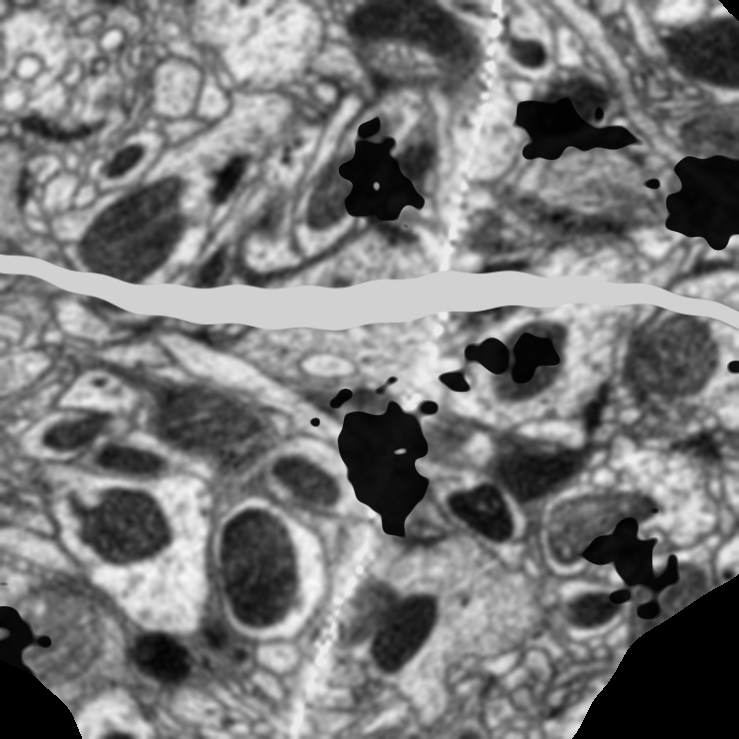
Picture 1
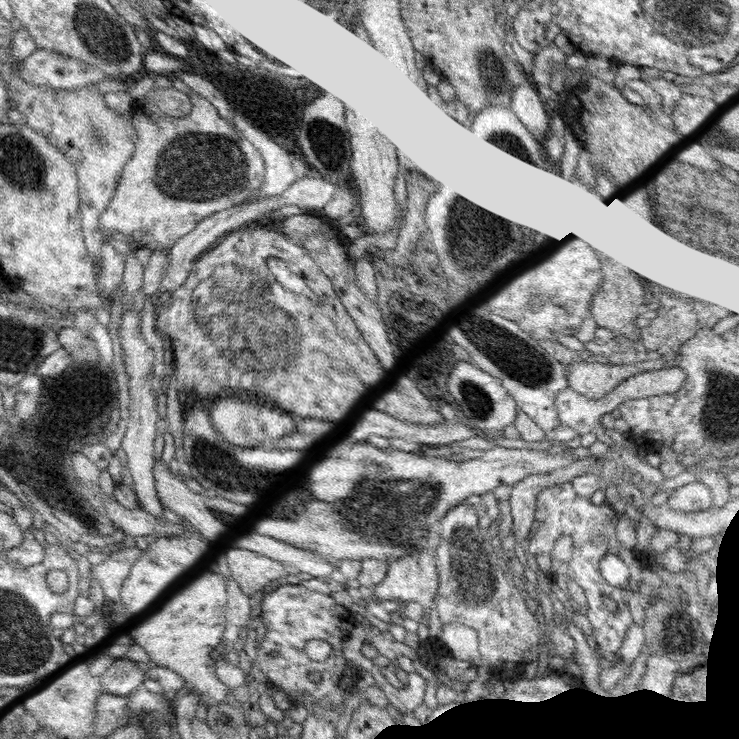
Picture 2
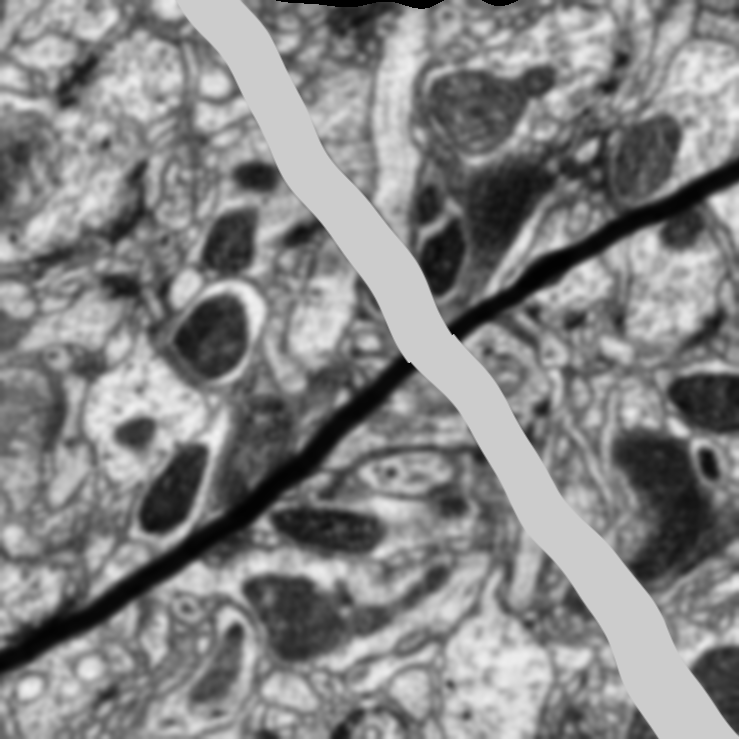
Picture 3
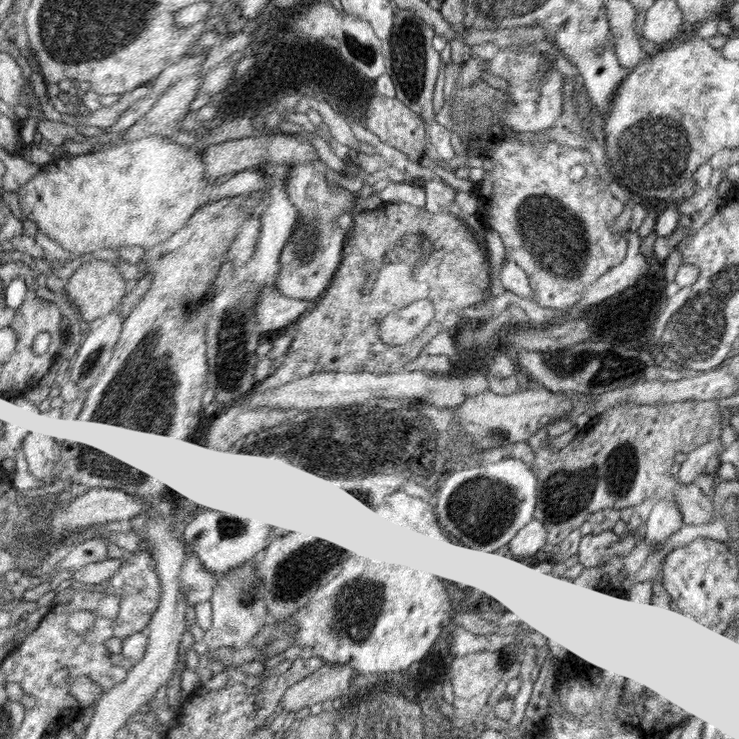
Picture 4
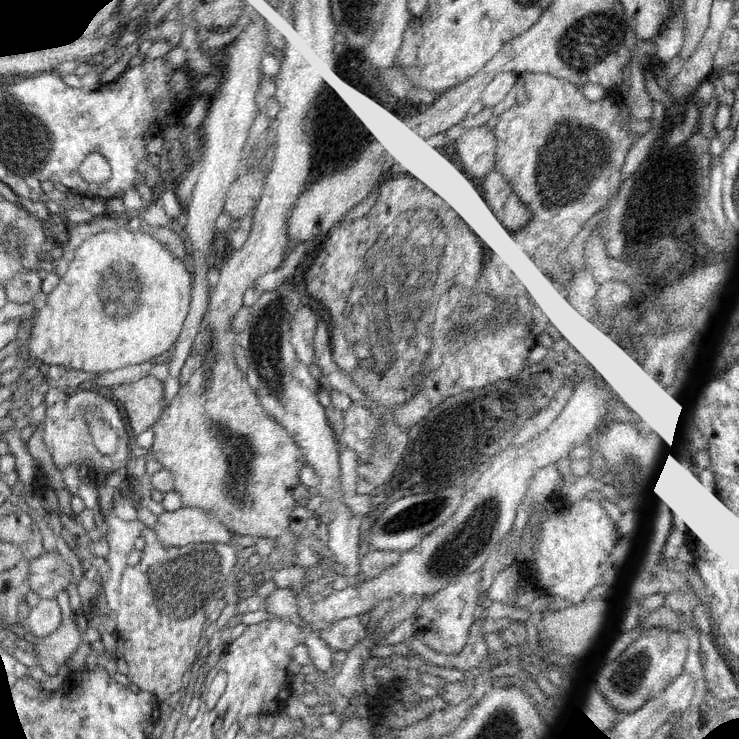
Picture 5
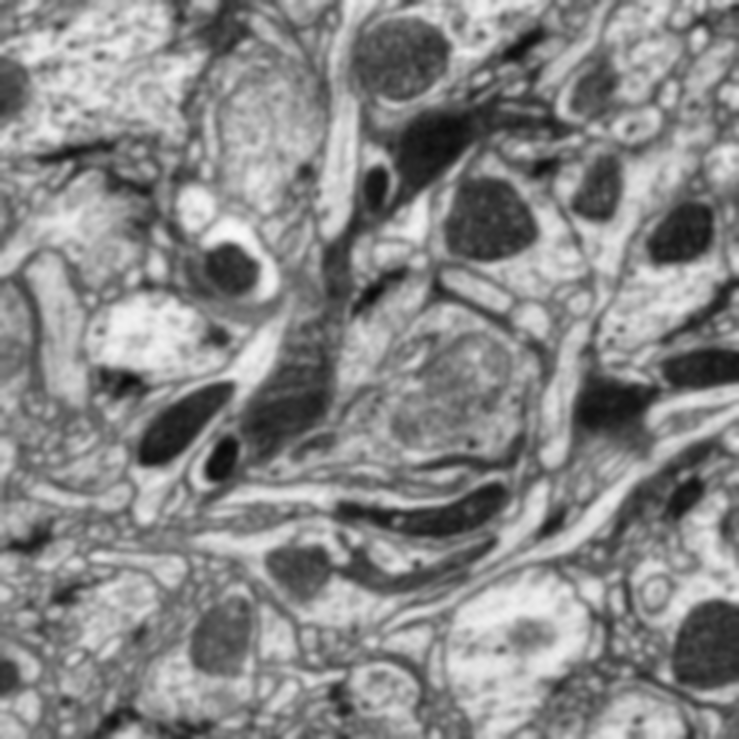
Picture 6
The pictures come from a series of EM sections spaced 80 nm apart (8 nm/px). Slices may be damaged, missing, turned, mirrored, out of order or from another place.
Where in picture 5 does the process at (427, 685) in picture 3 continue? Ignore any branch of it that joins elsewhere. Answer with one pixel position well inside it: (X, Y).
(143, 398)

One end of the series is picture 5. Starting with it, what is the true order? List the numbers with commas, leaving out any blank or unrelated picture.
5, 6, 2, 3, 4, 1

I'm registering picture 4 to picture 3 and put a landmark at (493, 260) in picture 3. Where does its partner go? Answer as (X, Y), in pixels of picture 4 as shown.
(581, 315)

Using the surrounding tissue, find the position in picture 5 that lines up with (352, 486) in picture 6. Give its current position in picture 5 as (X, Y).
(328, 426)

